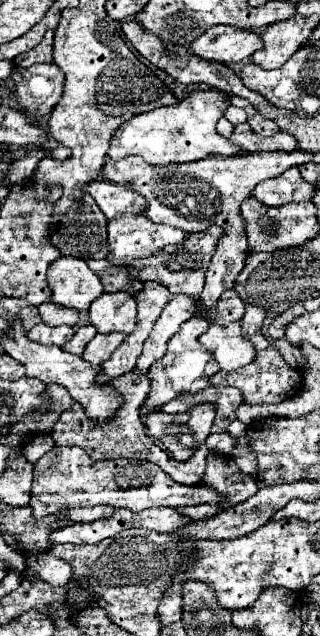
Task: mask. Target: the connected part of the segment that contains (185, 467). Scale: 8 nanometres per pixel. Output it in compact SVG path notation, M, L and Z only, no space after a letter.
M126 373L122 377L116 377L112 379L108 385L112 389L118 389L118 393L122 393L124 397L124 403L122 403L122 409L118 409L116 417L112 417L110 421L104 421L104 423L98 423L98 421L90 421L90 417L86 417L82 411L82 407L76 403L70 411L62 413L60 419L56 421L54 429L52 429L52 439L56 445L78 445L82 447L90 459L94 461L100 461L100 459L118 459L118 457L134 457L134 459L144 459L144 461L152 461L156 465L162 467L164 473L168 473L176 483L182 483L182 485L200 485L202 481L202 473L206 471L206 457L208 457L208 447L206 445L200 445L198 447L198 453L186 461L186 463L178 463L174 459L170 459L154 441L152 437L144 435L144 425L140 421L140 405L142 401L146 399L146 393L148 393L148 383L150 383L150 377L148 373L146 375L132 375L132 373Z

